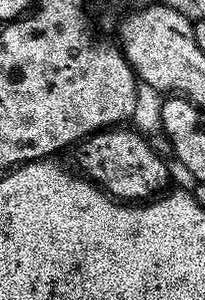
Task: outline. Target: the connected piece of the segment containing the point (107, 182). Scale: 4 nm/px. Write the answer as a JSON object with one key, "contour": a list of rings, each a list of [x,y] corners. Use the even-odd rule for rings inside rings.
{"contour":[[[132,126],[106,128],[102,132],[96,132],[93,136],[87,136],[85,140],[75,145],[75,152],[76,160],[80,163],[79,171],[97,188],[104,189],[109,196],[121,202],[147,202],[159,197],[169,187],[167,162],[148,145],[147,138],[142,133],[135,132]]]}

